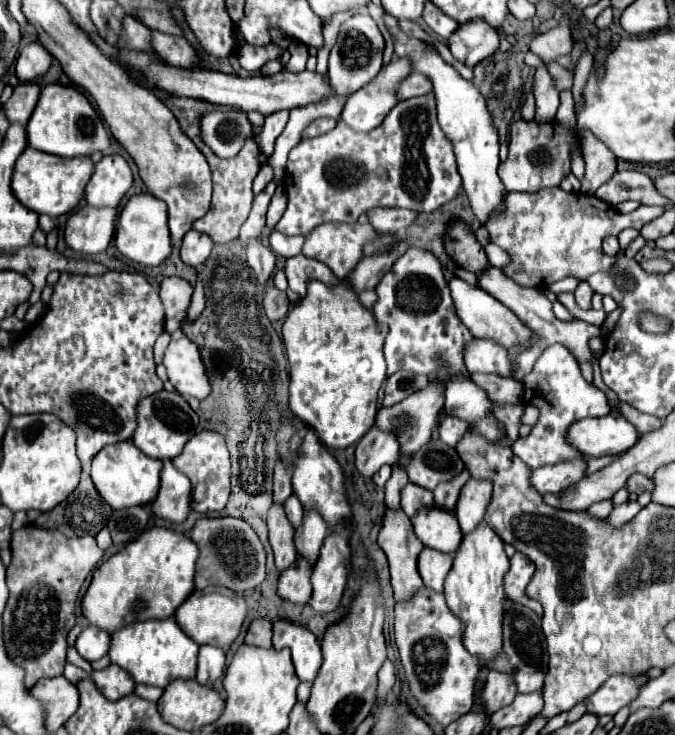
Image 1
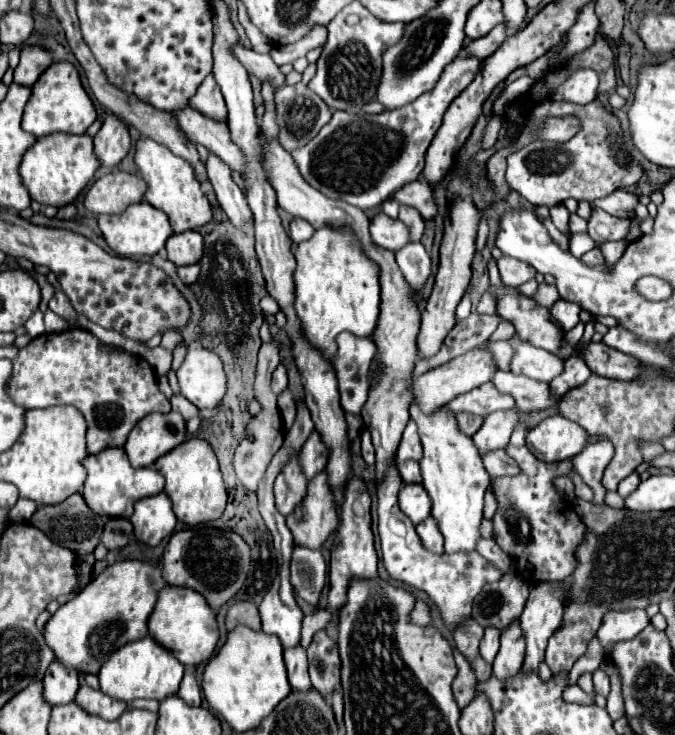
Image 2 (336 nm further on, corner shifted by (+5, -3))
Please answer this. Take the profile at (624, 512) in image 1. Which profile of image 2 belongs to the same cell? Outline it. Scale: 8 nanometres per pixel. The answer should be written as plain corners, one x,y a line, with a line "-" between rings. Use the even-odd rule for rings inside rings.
632,472
630,476
626,476
626,478
618,484
618,494
620,494
622,498
628,498
628,494
632,494
632,492
638,488
638,484
640,484
640,476
638,476
636,472

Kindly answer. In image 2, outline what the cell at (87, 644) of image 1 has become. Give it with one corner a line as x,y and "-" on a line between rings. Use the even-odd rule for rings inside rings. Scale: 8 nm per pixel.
54,660
48,666
48,672
44,676
44,698
48,704
68,704
74,700
78,692
78,670
66,668
62,662

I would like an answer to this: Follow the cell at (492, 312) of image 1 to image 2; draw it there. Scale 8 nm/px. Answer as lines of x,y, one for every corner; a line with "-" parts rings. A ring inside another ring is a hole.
512,336
510,340
516,340
512,344
514,346
514,356
510,362
512,374
522,374
522,376
528,376
540,382
550,382
562,372
564,360
558,358
556,354
544,348
536,348
530,342
518,340
516,336

